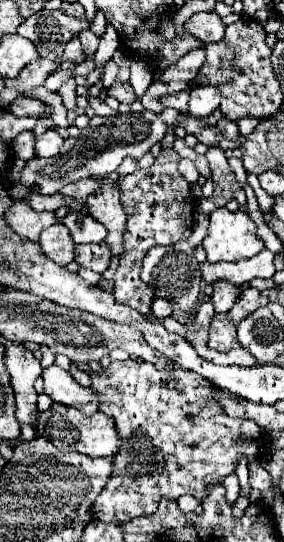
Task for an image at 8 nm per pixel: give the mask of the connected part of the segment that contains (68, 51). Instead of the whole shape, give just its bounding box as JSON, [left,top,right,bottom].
[58,34,85,64]

